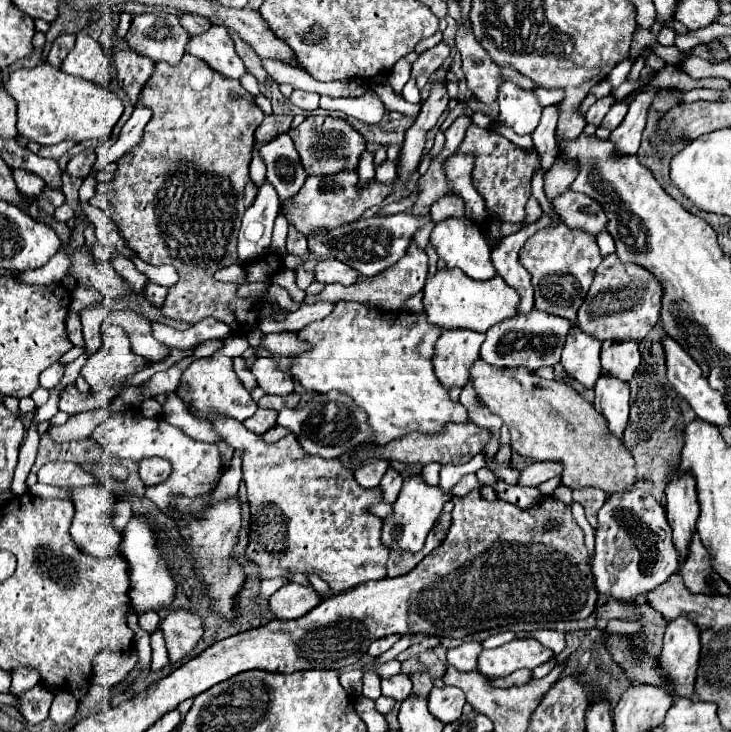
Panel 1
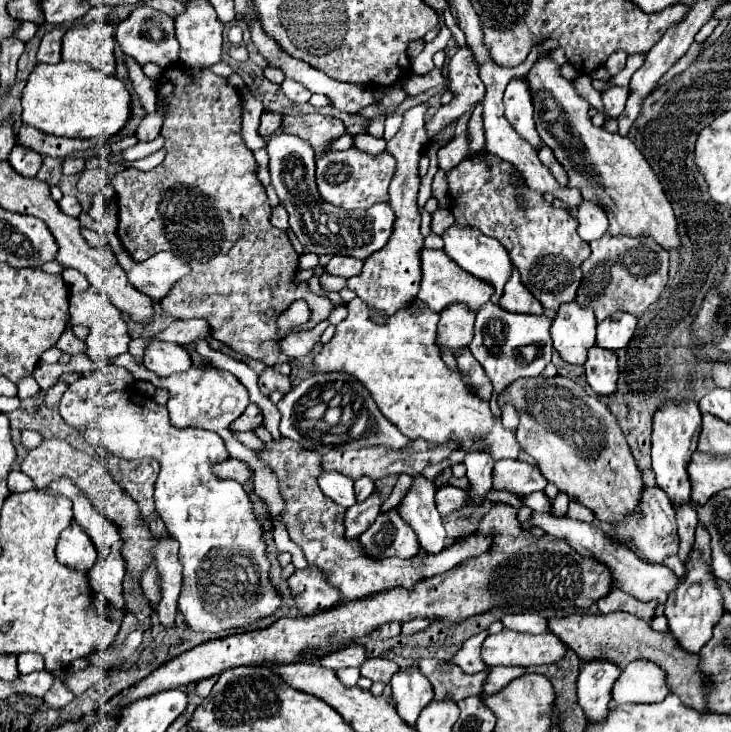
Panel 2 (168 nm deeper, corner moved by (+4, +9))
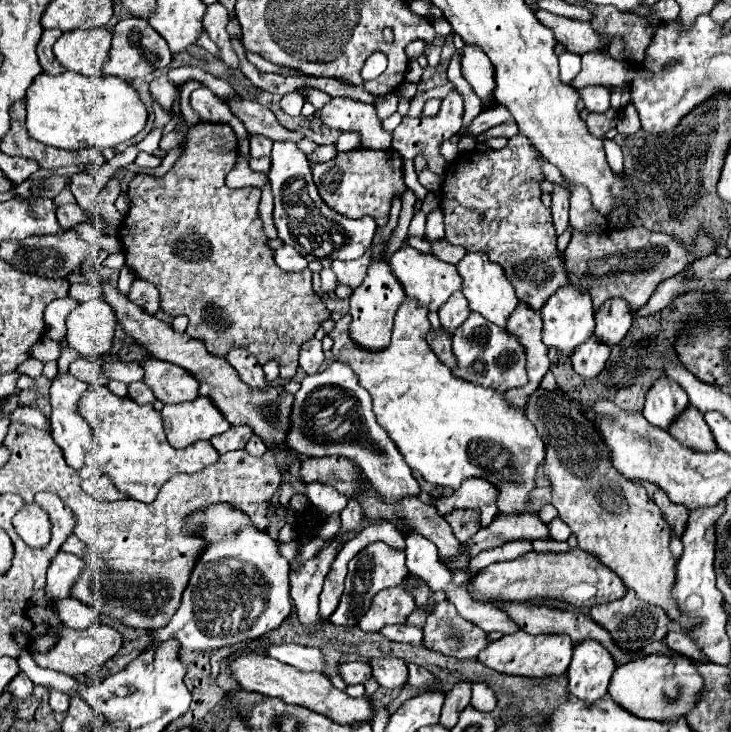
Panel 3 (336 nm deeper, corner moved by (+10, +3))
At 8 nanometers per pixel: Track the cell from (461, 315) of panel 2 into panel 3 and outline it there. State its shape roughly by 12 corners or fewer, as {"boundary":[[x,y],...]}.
{"boundary":[[456,292],[438,310],[444,330],[454,330],[470,316],[464,294]]}

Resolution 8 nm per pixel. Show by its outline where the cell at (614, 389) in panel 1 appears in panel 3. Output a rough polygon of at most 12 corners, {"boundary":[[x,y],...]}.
{"boundary":[[594,336],[570,356],[584,380],[594,380],[606,366],[610,346]]}

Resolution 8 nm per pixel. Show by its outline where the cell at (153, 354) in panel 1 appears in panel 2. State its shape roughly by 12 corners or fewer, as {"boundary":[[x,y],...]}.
{"boundary":[[156,340],[142,364],[160,378],[192,368],[180,344]]}

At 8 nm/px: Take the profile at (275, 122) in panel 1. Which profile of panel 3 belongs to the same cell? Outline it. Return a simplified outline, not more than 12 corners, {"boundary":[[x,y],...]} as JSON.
{"boundary":[[260,134],[250,136],[250,156],[270,156],[272,140]]}

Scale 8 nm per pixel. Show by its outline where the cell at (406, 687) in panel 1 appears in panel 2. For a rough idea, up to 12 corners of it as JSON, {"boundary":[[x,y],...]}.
{"boundary":[[370,658],[360,668],[372,682],[388,684],[398,666],[386,658]]}

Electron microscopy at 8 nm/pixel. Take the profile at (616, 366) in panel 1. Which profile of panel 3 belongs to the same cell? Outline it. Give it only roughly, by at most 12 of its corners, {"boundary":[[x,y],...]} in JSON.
{"boundary":[[620,298],[596,310],[594,336],[618,344],[632,324]]}

